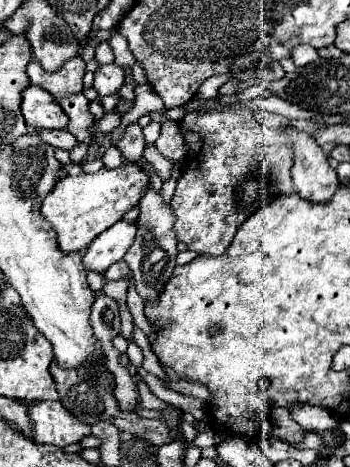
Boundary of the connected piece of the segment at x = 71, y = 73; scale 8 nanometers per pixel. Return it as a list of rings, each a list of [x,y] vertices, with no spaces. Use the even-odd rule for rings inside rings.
[[[76,55],[70,63],[64,63],[58,71],[42,71],[38,59],[30,59],[28,77],[34,85],[50,91],[54,97],[66,97],[82,91],[82,77],[86,73],[84,61]]]

